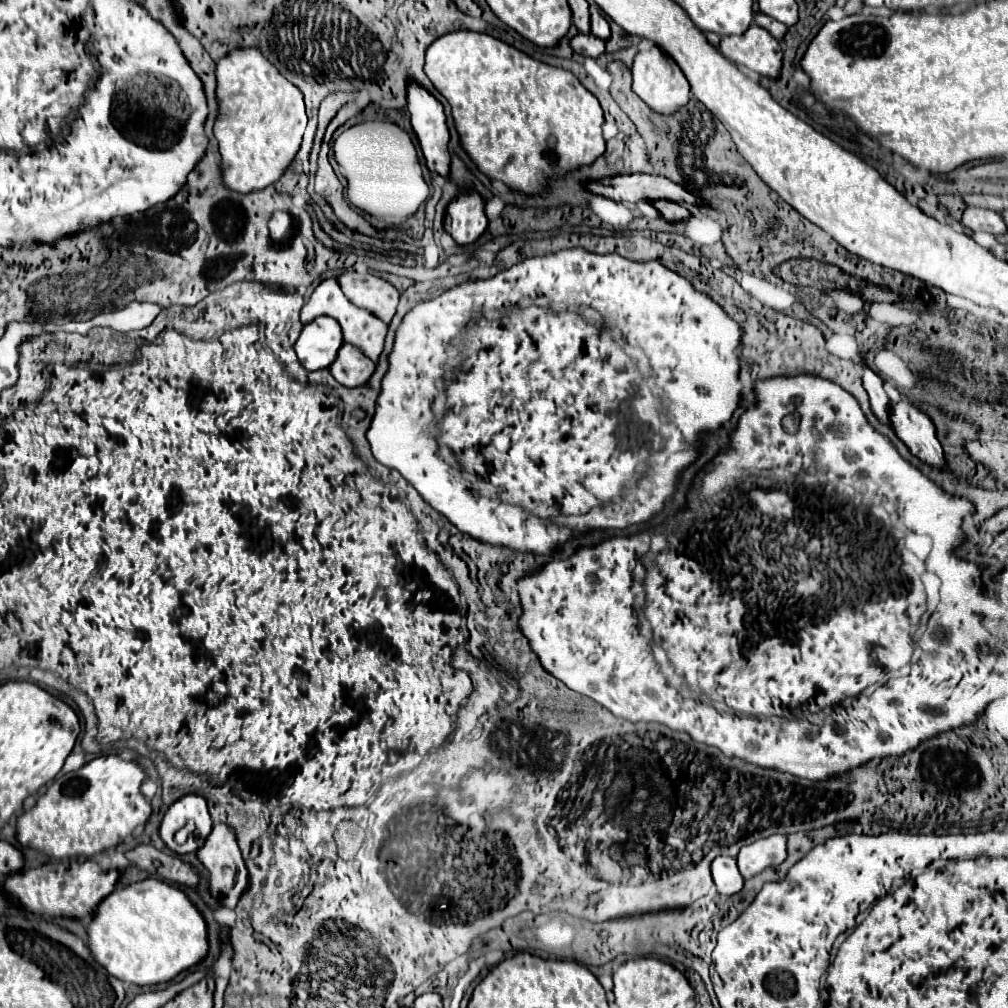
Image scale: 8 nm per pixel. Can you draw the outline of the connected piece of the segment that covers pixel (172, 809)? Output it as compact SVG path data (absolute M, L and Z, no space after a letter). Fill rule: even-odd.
M192 793L192 795L184 795L180 797L176 803L172 803L162 819L162 827L160 827L160 837L162 841L176 853L190 853L196 851L198 847L202 847L202 843L206 841L208 833L212 831L212 819L208 813L208 805L206 799ZM186 821L194 821L196 829L194 829L194 837L190 837L184 845L174 843L174 833L186 825Z

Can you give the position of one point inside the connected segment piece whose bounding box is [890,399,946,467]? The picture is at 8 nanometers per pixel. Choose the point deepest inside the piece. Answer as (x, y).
(912, 426)

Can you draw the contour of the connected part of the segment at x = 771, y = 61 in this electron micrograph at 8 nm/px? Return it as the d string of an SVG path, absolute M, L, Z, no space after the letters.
M752 25L742 37L722 37L720 51L730 61L752 69L762 77L780 79L782 47L758 25Z

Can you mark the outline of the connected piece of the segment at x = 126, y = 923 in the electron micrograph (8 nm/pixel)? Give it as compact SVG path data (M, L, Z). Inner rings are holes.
M146 879L132 883L128 887L116 889L98 905L98 913L94 913L92 921L86 925L88 945L94 953L96 961L102 961L106 971L126 983L134 985L158 985L172 981L178 973L192 969L208 955L208 925L202 913L194 907L188 895L162 879Z

